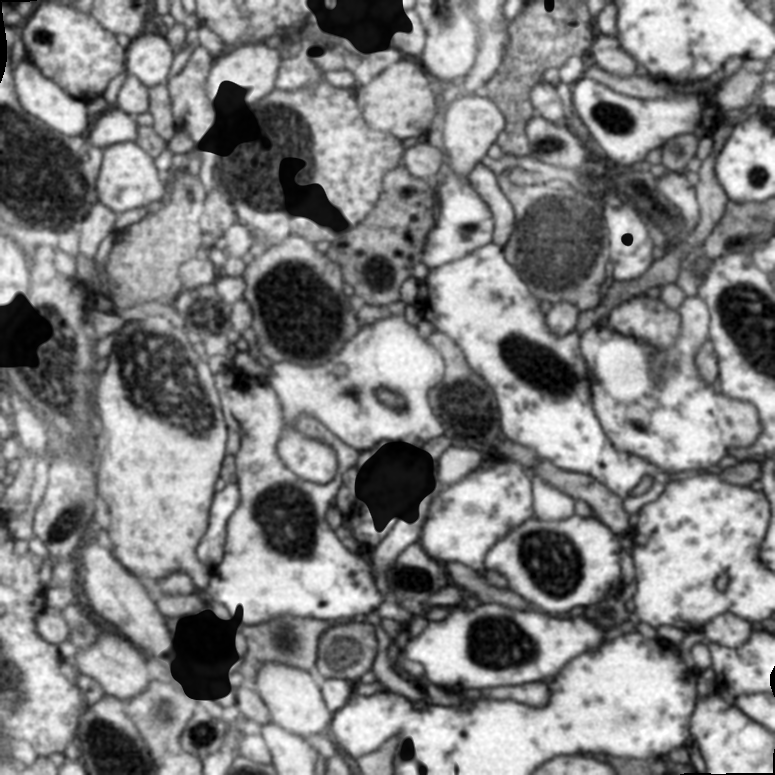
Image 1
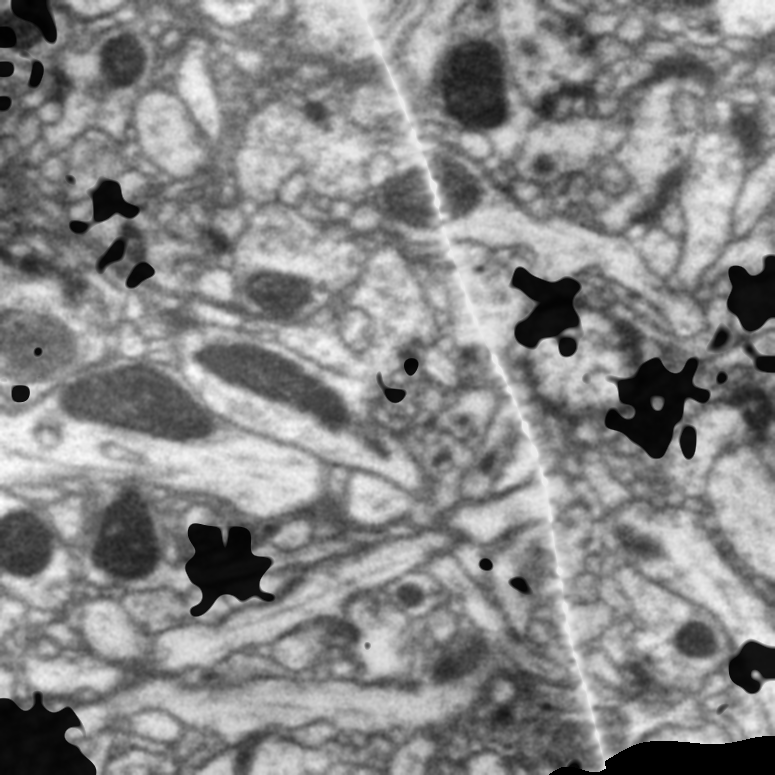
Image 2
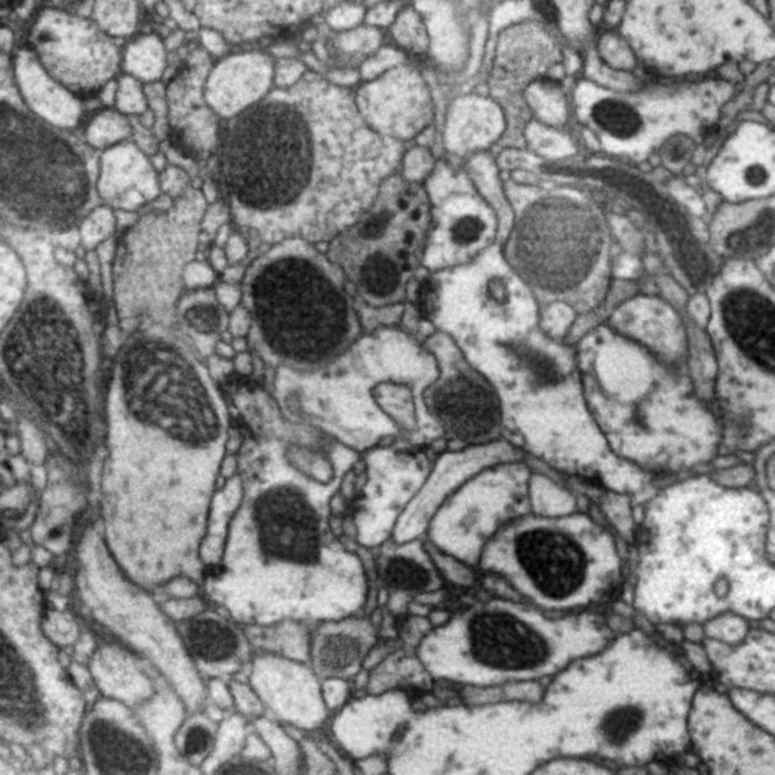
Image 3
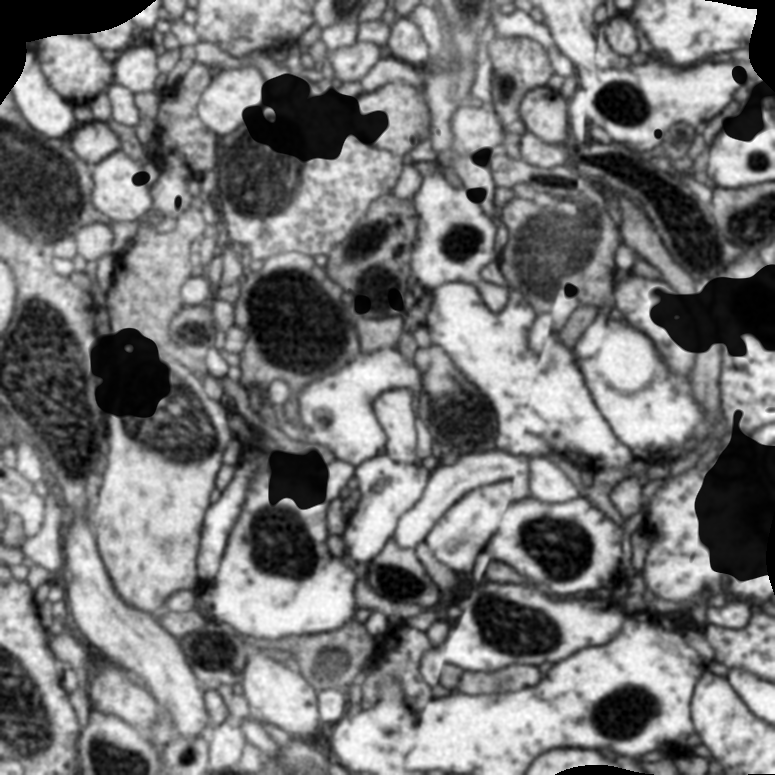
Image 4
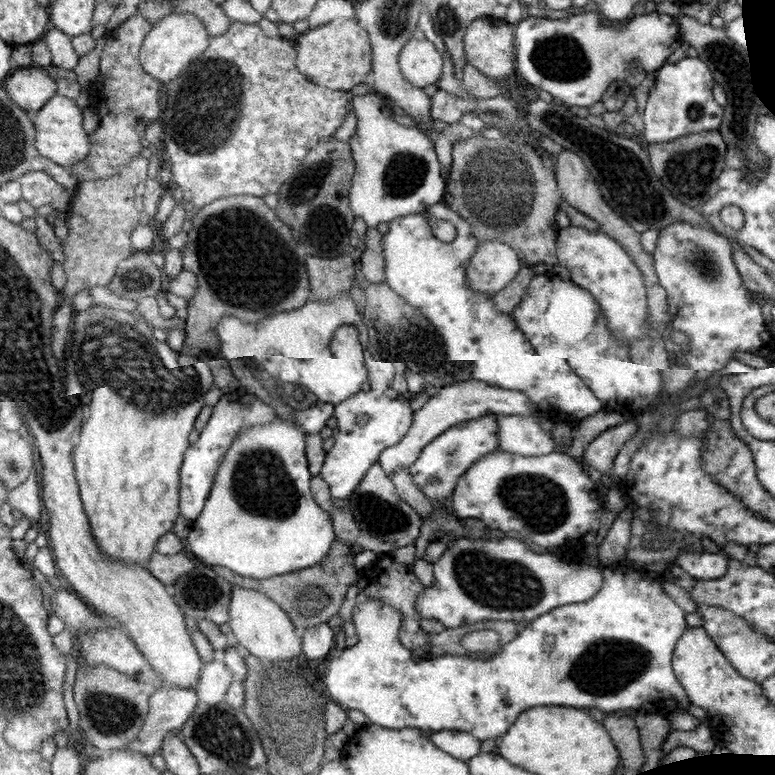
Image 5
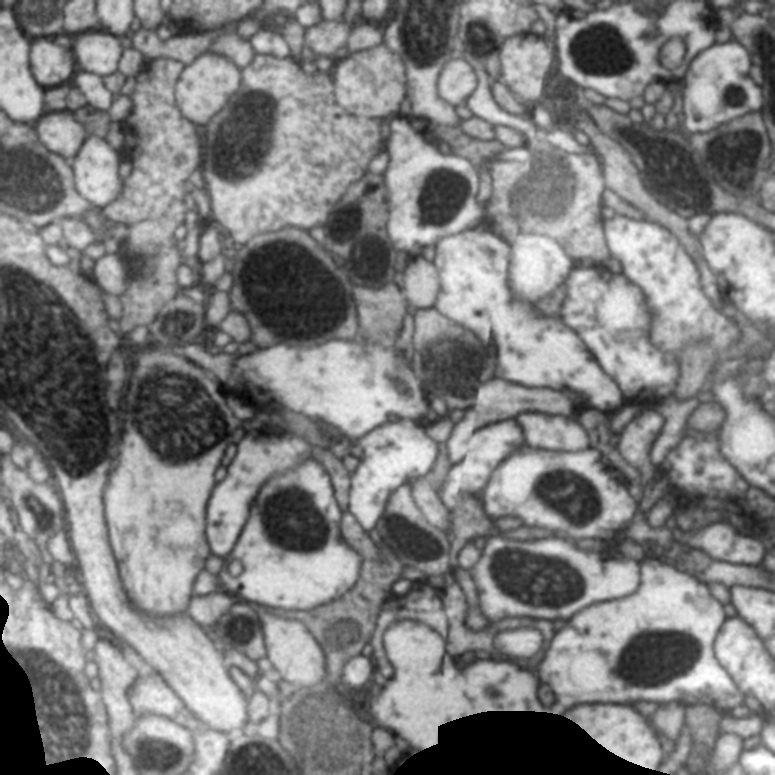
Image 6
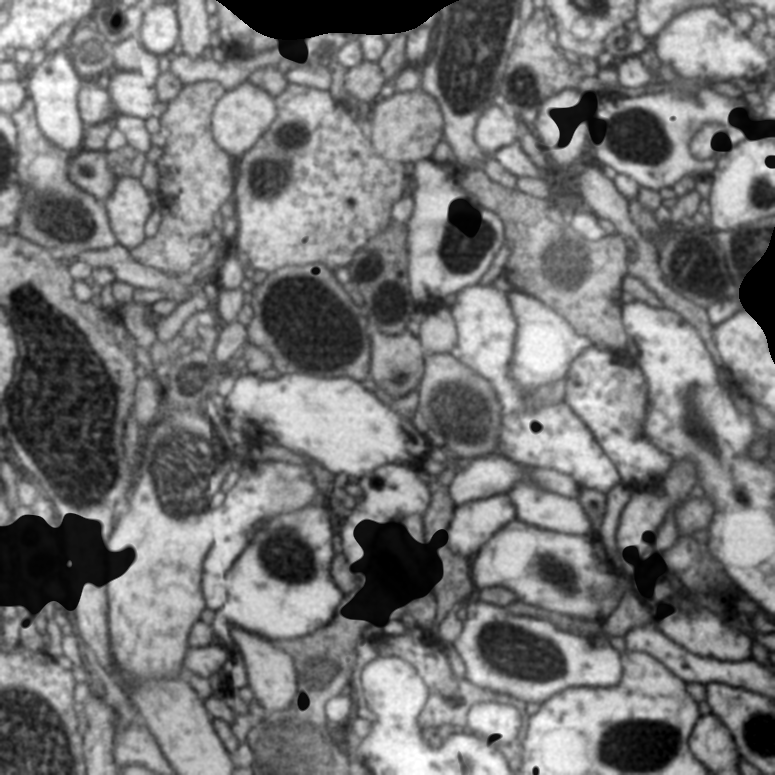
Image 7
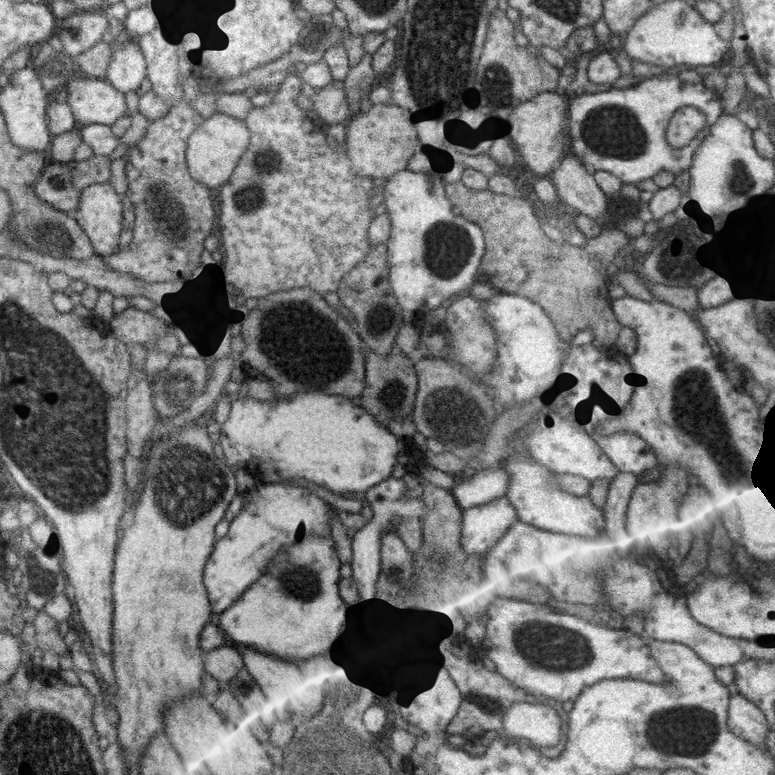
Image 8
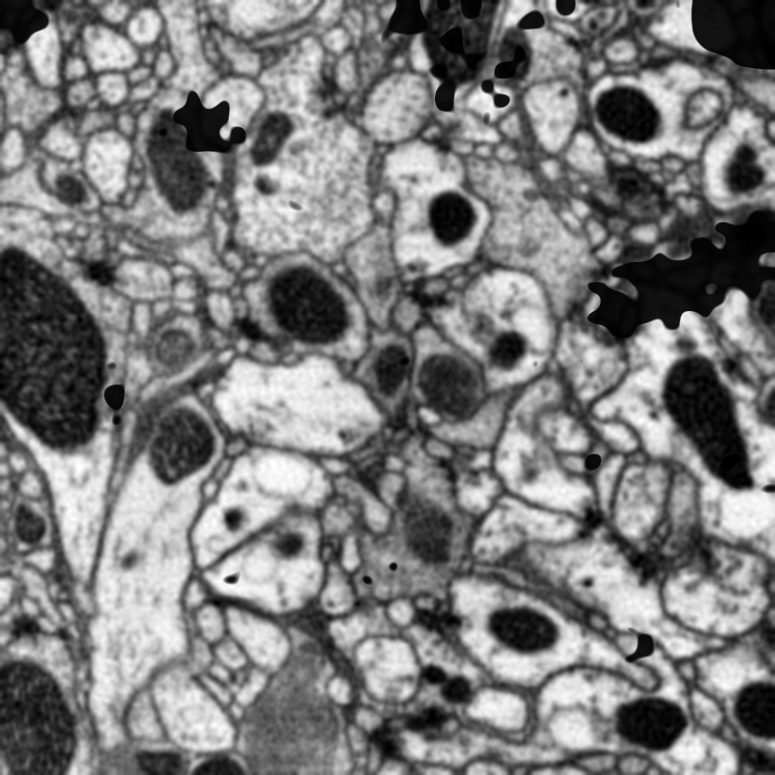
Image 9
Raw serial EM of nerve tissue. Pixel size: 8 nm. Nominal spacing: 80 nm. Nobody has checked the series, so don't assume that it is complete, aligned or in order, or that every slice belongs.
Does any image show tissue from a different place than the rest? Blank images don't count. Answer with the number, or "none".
2

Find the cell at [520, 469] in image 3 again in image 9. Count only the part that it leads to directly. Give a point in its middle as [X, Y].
[476, 492]

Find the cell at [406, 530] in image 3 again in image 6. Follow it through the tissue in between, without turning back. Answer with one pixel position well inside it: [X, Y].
[496, 400]

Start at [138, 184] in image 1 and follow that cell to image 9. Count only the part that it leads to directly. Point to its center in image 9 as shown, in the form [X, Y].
[107, 155]

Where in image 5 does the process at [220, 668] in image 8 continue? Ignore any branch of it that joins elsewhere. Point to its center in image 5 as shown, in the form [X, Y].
[168, 570]

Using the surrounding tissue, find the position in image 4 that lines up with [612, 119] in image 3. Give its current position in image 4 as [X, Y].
[615, 106]

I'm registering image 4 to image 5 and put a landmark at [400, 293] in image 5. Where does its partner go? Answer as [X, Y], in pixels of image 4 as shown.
[451, 358]

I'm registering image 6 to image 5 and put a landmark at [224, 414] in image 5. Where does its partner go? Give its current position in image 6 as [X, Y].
[251, 449]

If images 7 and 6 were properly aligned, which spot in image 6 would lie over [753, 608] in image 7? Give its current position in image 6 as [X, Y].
[765, 508]

